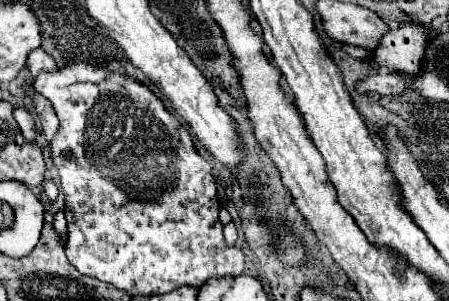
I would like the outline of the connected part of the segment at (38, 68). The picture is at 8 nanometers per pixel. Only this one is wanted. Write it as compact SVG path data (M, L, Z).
M36 48L36 50L30 52L28 66L30 66L32 74L40 74L40 72L46 72L46 70L58 70L54 58L48 52L44 52L42 48Z

